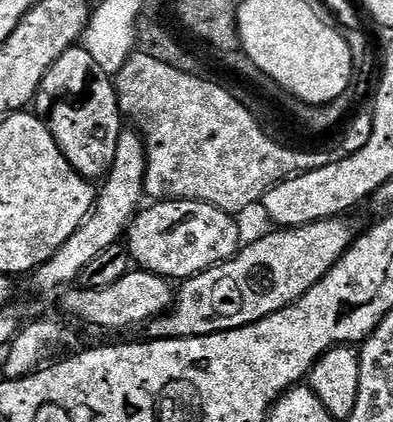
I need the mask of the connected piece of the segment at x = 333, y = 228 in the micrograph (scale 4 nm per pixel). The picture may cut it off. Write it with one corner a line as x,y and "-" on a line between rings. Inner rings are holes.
348,215
320,220
298,228
277,228
244,245
229,260
192,276
176,289
172,308
147,325
150,340
186,340
196,336
231,333
259,322
307,294
353,245
359,227

